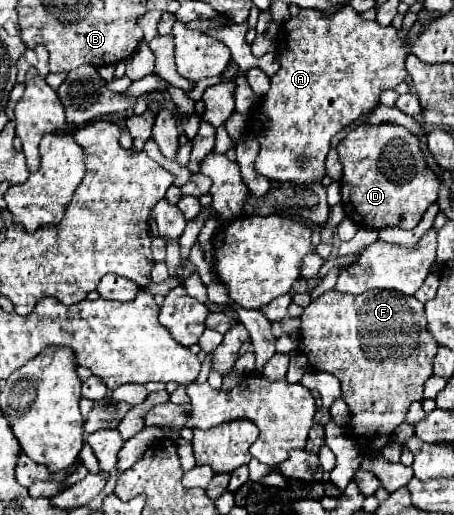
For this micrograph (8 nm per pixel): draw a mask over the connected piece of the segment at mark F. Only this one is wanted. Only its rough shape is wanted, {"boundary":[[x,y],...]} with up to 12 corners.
{"boundary":[[326,291],[300,351],[364,455],[422,399],[438,343],[412,295]]}

